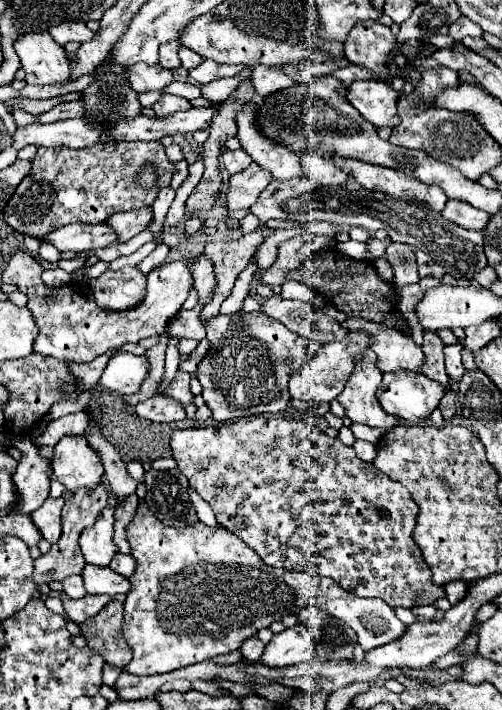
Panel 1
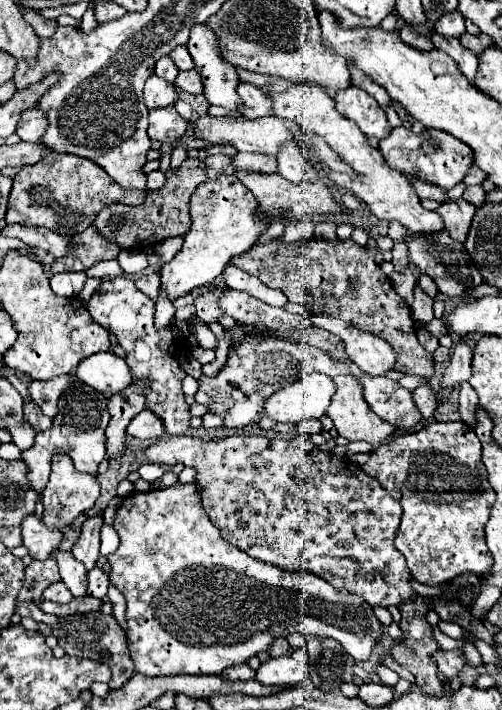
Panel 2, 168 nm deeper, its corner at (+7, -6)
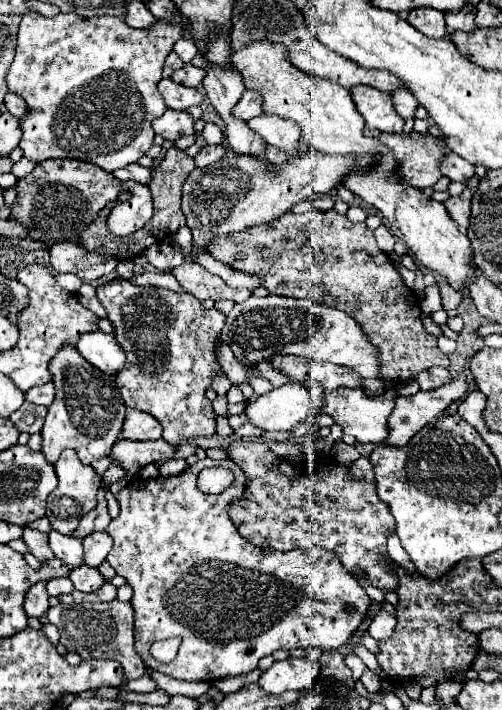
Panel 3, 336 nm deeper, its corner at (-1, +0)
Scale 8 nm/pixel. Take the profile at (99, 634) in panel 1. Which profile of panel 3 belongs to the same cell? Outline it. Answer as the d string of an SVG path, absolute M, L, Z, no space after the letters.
M98 602L98 604L58 604L48 610L48 620L60 630L60 642L68 652L76 652L82 660L102 658L102 660L118 660L124 668L128 680L142 678L146 674L146 666L142 658L134 650L134 608L130 602Z

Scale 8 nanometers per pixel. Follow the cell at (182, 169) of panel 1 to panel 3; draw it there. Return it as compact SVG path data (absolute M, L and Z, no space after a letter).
M134 162L134 164L128 164L128 166L120 168L120 170L116 170L114 176L118 180L136 180L140 184L148 184L150 176L152 176L152 170L148 170L148 168L144 168L144 166Z

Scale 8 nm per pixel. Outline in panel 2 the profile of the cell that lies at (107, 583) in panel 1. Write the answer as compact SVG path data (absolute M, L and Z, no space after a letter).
M58 552L56 556L58 556L58 568L60 568L62 582L70 588L70 592L76 598L88 596L88 572L82 566L82 562L74 560L70 552Z

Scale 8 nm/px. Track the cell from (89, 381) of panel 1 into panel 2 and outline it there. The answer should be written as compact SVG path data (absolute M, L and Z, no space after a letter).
M74 374L58 376L52 380L32 380L30 382L30 396L46 416L54 418L58 414L60 396L76 382L78 382L78 378Z

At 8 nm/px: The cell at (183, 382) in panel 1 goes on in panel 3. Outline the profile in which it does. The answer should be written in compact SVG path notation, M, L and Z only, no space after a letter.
M112 280L98 286L96 298L106 308L106 316L114 326L114 338L126 354L126 364L116 374L116 384L126 406L152 414L164 428L162 438L174 448L180 448L180 444L188 438L216 434L216 414L204 392L210 388L214 376L222 372L216 356L216 340L224 326L226 314L218 312L216 308L204 308L200 300L188 292L172 292L168 288L156 286L136 286L128 280Z

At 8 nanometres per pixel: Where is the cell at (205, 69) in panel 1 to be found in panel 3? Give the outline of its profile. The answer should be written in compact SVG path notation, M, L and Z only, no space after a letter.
M184 64L180 70L174 72L172 80L182 84L182 86L192 86L192 88L198 88L202 84L202 76L204 76L204 68L196 68L192 64Z

